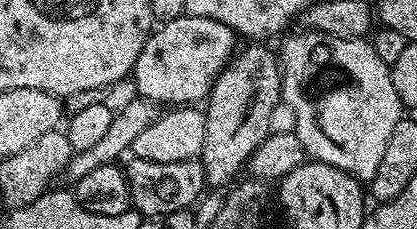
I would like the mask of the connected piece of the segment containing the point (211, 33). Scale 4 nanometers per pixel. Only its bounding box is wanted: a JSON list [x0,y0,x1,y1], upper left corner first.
[133,20,237,106]

